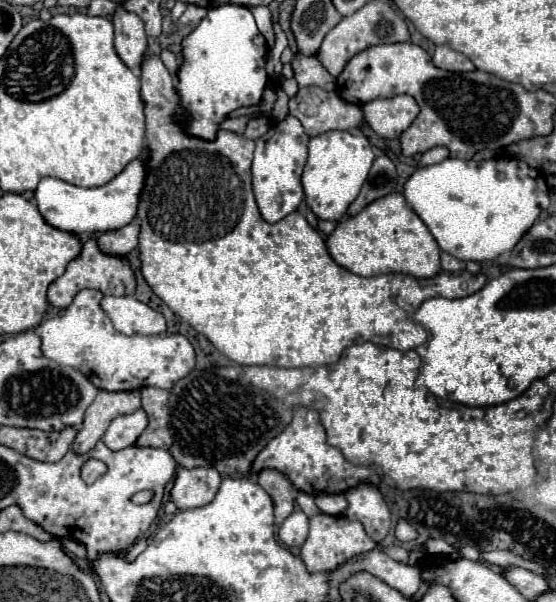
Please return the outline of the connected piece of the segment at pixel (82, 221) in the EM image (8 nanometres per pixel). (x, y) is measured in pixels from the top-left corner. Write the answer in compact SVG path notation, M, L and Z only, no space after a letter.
M146 149L122 173L102 187L82 189L56 177L40 179L34 191L40 215L48 225L68 233L104 233L128 225L134 219L134 205L138 205L138 189L142 189L142 157L146 157Z

